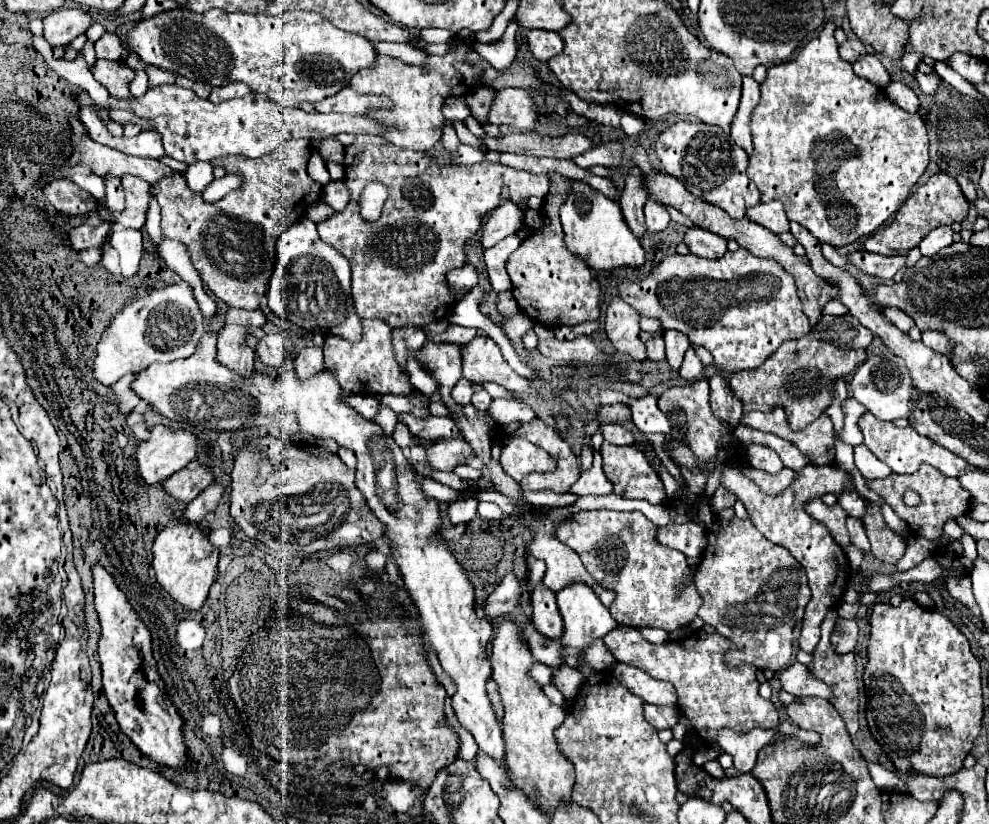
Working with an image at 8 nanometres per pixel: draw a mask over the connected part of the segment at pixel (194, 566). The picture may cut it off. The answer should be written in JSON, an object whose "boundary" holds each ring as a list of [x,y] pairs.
{"boundary":[[[178,514],[170,524],[156,536],[156,542],[152,546],[154,560],[152,568],[156,572],[158,586],[170,594],[170,598],[180,604],[184,610],[200,610],[210,586],[216,580],[218,572],[218,548],[214,548],[208,542],[208,534],[196,526],[184,524],[180,520],[182,514]]]}

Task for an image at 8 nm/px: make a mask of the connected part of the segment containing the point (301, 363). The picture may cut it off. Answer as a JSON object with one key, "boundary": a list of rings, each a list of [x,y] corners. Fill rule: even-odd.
{"boundary":[[[306,346],[294,358],[294,372],[298,380],[308,380],[320,374],[320,370],[324,370],[324,358],[320,346]]]}

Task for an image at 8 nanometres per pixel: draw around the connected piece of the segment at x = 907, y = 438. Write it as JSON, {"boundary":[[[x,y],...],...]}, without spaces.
{"boundary":[[[866,412],[862,418],[860,418],[860,430],[864,434],[864,444],[868,446],[868,450],[880,458],[882,462],[886,462],[892,472],[896,474],[912,474],[920,468],[920,464],[930,464],[934,468],[938,468],[942,474],[946,476],[960,476],[964,474],[966,470],[966,462],[960,460],[960,456],[948,452],[946,448],[940,448],[938,444],[934,444],[932,440],[928,440],[926,436],[920,436],[912,426],[906,426],[906,428],[898,428],[894,426],[892,422],[880,422],[876,420],[870,412]]]}

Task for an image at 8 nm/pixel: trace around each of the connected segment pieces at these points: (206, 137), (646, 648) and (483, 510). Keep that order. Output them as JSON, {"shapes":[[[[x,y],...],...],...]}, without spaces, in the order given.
{"shapes":[[[[176,84],[154,86],[140,98],[130,98],[130,110],[144,120],[152,122],[152,130],[162,136],[164,150],[170,158],[184,164],[194,164],[198,160],[212,162],[224,156],[246,156],[260,158],[274,152],[280,144],[292,138],[322,140],[336,136],[340,132],[352,134],[384,134],[384,124],[372,120],[370,116],[352,114],[308,114],[300,108],[286,108],[268,100],[268,96],[248,94],[244,98],[234,98],[222,104],[212,104],[210,100],[198,98],[192,90],[180,88]]],[[[624,626],[606,634],[604,646],[616,658],[616,662],[636,666],[656,680],[672,682],[678,692],[678,710],[690,720],[696,735],[708,748],[722,752],[716,742],[720,728],[732,728],[740,734],[746,734],[752,728],[778,728],[780,724],[776,706],[758,694],[758,668],[738,666],[736,670],[728,670],[722,666],[724,652],[728,650],[730,642],[716,632],[700,632],[700,636],[694,638],[656,646],[646,642],[636,628]]],[[[480,502],[478,504],[478,516],[484,520],[498,520],[498,518],[502,518],[502,510],[496,504]]]]}

